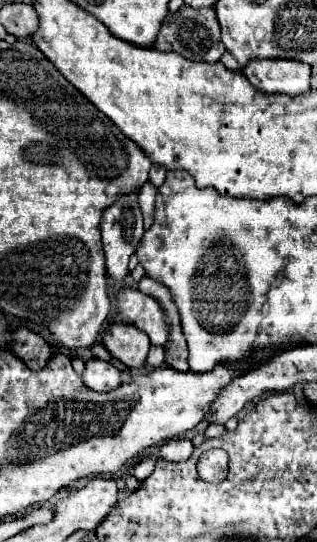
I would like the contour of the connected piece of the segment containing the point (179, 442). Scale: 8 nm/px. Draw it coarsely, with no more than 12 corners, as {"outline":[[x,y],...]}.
{"outline":[[177,437],[159,449],[167,461],[187,461],[193,443],[187,437]]}

